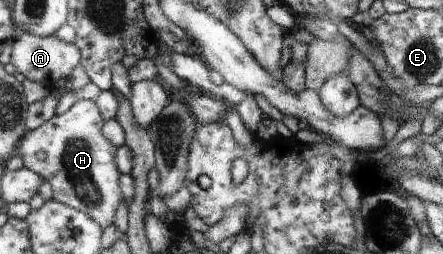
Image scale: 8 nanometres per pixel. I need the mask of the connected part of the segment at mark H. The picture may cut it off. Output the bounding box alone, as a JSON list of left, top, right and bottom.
[19,99,123,228]

